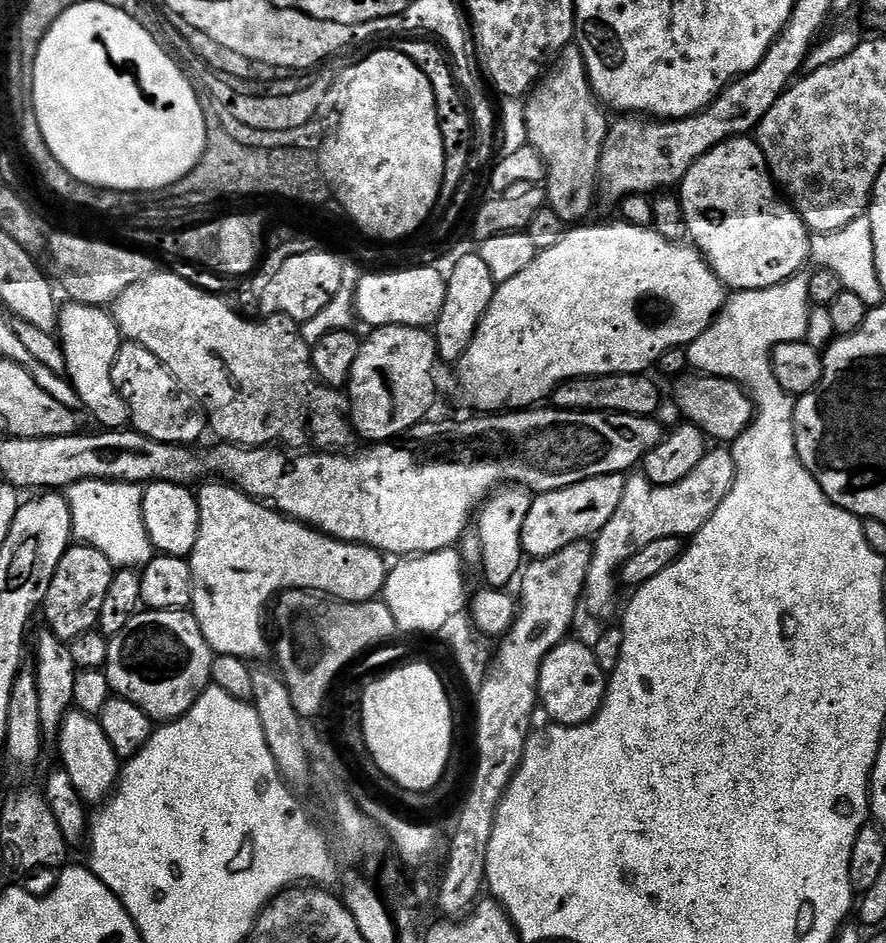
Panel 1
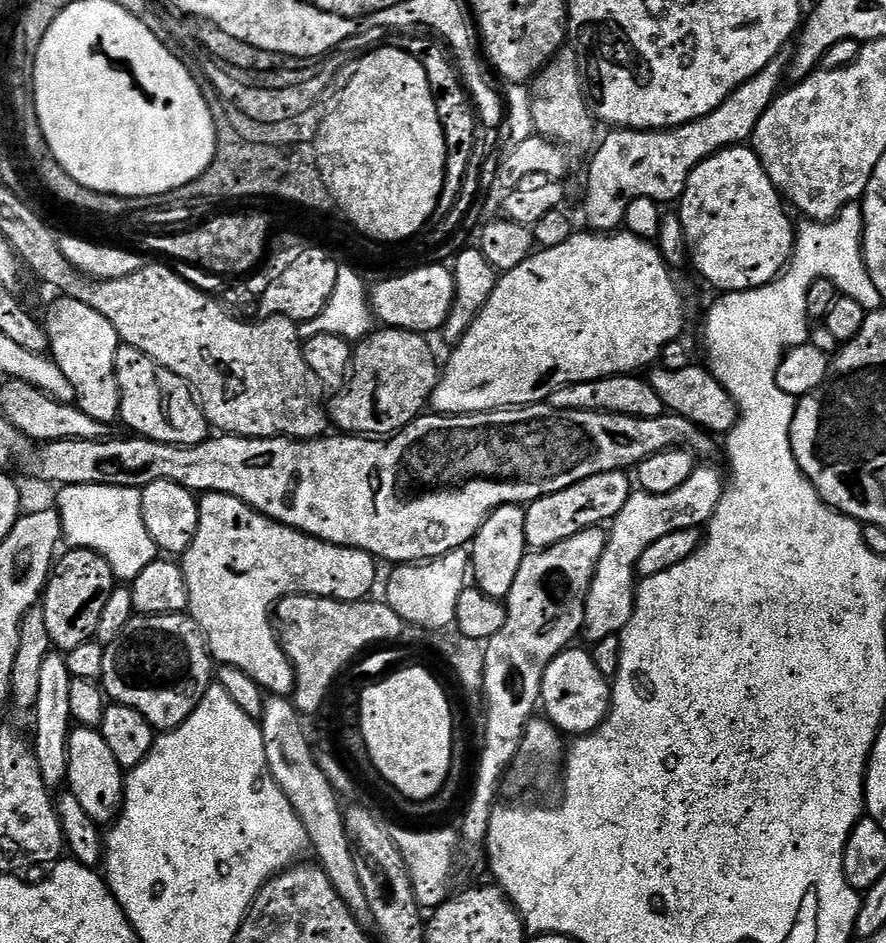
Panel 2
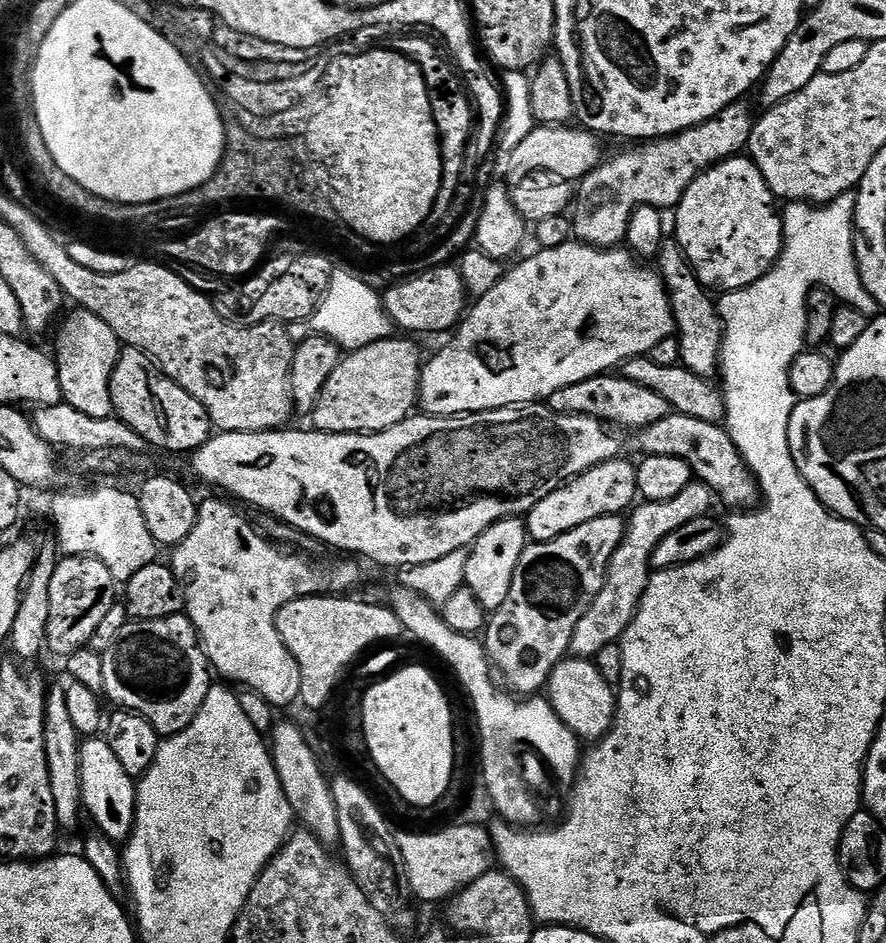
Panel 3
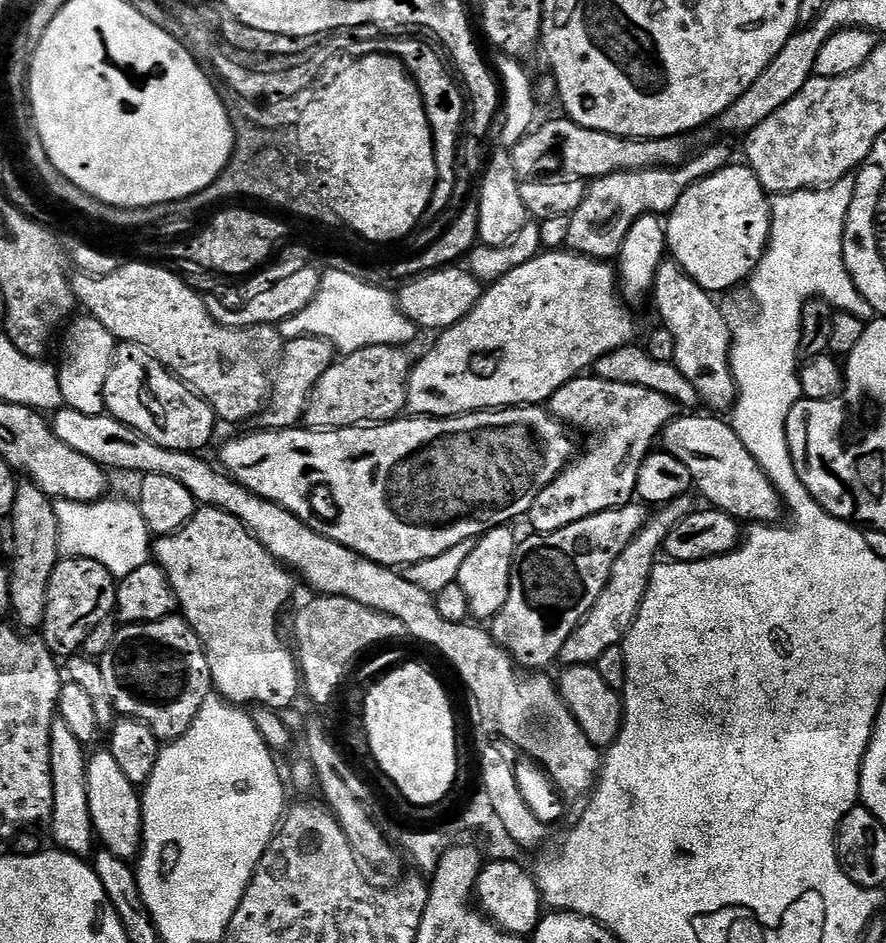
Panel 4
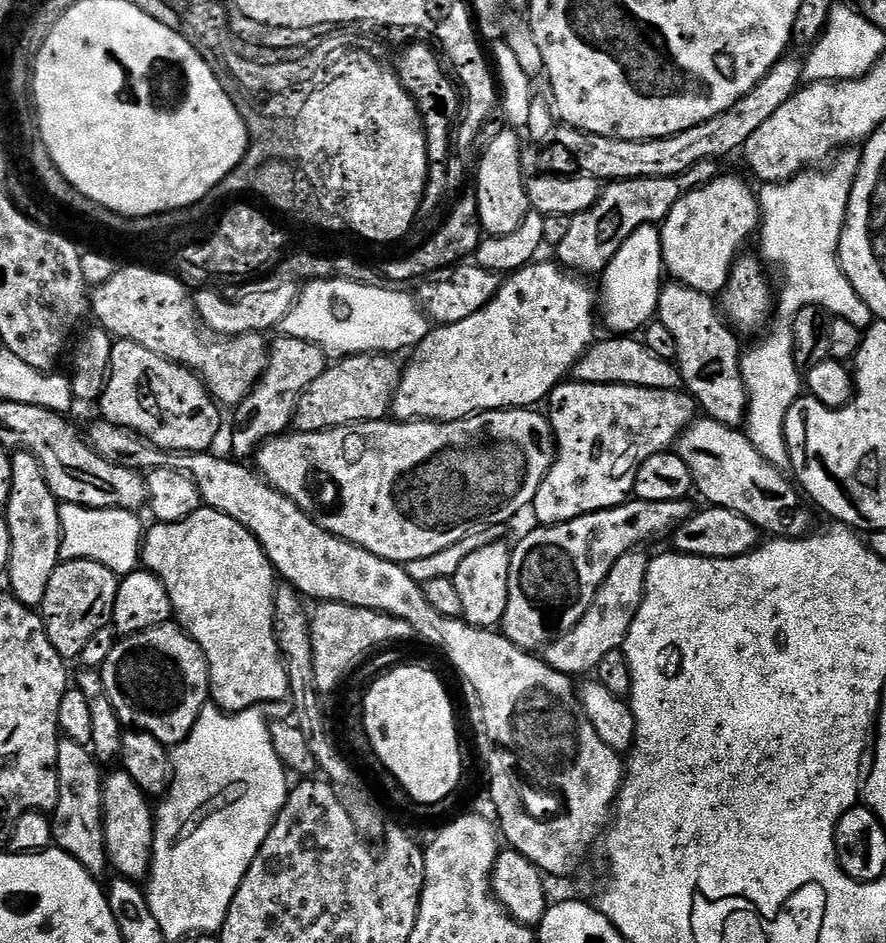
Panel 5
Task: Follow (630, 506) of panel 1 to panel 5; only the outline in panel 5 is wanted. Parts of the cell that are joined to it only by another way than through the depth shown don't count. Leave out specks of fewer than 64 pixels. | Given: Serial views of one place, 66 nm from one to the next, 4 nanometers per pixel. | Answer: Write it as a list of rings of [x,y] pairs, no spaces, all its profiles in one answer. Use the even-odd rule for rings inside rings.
[[[633,550],[622,554],[622,558],[614,562],[606,582],[598,590],[590,610],[586,610],[578,626],[574,626],[567,634],[553,640],[547,648],[543,649],[544,663],[562,674],[580,678],[585,674],[595,673],[602,658],[606,658],[610,650],[623,649],[624,639],[628,636],[630,626],[638,614],[638,606],[642,606],[649,559],[649,553],[644,553],[644,550]]]

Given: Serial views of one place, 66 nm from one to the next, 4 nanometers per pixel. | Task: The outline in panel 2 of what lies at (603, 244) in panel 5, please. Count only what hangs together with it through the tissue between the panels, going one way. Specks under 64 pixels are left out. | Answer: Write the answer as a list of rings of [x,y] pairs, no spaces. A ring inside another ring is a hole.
[[[781,54],[773,58],[758,75],[735,88],[714,111],[697,120],[691,120],[689,124],[663,130],[618,128],[609,131],[609,136],[595,145],[590,156],[592,161],[588,164],[588,185],[584,188],[584,216],[592,227],[589,229],[600,234],[615,233],[624,224],[624,215],[630,202],[638,198],[650,198],[661,206],[667,206],[671,200],[672,203],[679,201],[684,195],[690,174],[702,161],[724,148],[735,148],[751,141],[762,114],[766,114],[766,110],[781,91],[780,83],[783,82],[784,76],[786,80],[786,69],[790,64],[789,57],[786,57],[787,55]]]

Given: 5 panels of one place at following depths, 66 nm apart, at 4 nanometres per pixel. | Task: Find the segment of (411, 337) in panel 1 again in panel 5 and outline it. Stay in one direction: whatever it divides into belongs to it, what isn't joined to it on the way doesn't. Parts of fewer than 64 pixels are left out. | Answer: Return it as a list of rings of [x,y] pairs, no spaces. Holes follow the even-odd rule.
[[[364,352],[360,356],[349,356],[329,363],[328,368],[302,394],[296,407],[294,428],[296,432],[325,432],[347,424],[361,424],[367,420],[383,420],[392,411],[392,403],[400,385],[401,365],[396,365],[391,355],[383,352]]]

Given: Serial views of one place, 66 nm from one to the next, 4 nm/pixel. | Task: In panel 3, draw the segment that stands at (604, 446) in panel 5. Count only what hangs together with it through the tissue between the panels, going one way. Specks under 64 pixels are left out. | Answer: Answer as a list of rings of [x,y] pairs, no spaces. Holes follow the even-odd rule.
[[[620,374],[595,376],[586,382],[578,382],[574,386],[566,386],[554,393],[546,402],[555,412],[574,412],[578,416],[596,416],[625,430],[645,428],[654,422],[670,415],[666,398],[654,394],[654,390],[646,390],[646,386],[638,386],[638,382],[625,380]],[[621,458],[586,470],[575,480],[569,480],[554,494],[546,494],[542,502],[538,502],[526,513],[528,535],[533,541],[558,538],[574,526],[583,526],[586,522],[594,522],[594,518],[618,516],[627,513],[637,503],[636,464],[631,459]]]

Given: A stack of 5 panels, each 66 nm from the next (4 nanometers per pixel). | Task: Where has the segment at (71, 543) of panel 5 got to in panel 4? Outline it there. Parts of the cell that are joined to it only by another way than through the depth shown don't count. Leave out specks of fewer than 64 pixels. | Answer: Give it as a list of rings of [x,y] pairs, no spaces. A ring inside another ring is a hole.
[[[105,498],[92,504],[73,500],[56,500],[58,530],[60,531],[60,551],[65,557],[93,560],[115,576],[124,580],[126,574],[134,574],[138,566],[149,563],[154,544],[146,518],[140,512],[139,503],[128,500]],[[148,538],[150,539],[148,541]]]

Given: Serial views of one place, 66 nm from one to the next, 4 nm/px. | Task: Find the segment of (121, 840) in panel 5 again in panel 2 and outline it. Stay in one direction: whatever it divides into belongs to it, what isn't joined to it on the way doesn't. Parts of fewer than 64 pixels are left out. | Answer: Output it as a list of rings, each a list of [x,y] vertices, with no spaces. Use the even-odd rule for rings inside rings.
[[[83,726],[73,727],[68,736],[68,778],[67,791],[73,792],[82,802],[86,814],[95,824],[108,826],[120,815],[124,806],[125,769],[118,766],[110,746],[106,746],[106,738],[102,738],[99,730]]]

